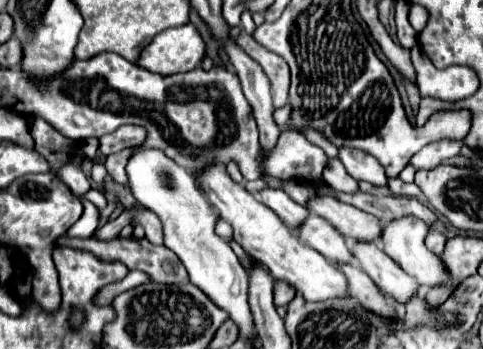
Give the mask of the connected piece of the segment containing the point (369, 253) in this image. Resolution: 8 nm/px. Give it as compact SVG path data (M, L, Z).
M357 242L351 246L357 264L369 274L369 278L381 288L385 296L399 304L407 304L413 296L417 296L419 284L403 272L379 246Z

